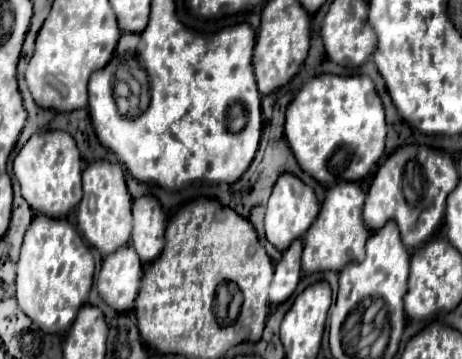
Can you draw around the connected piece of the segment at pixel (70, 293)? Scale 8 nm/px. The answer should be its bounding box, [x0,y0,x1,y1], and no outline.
[16,214,94,334]

